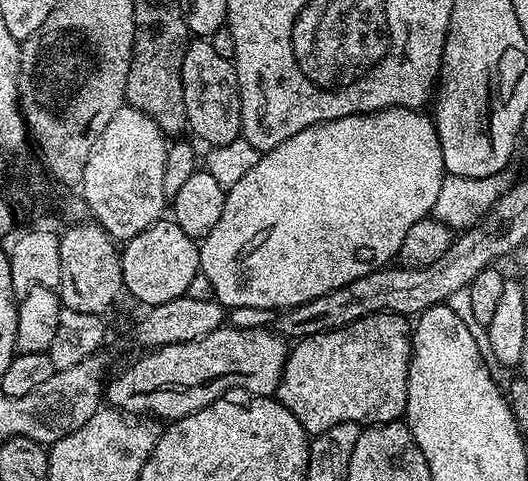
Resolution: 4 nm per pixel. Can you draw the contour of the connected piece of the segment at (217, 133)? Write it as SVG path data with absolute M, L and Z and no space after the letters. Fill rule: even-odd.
M192 40L186 48L186 60L182 60L182 92L186 100L188 130L196 133L209 147L230 144L241 137L240 85L233 59L218 56L211 41Z

